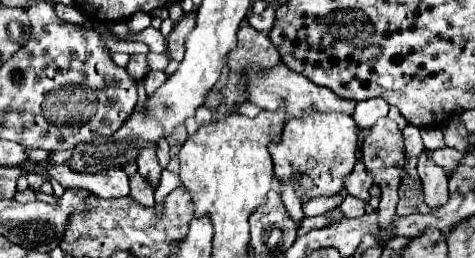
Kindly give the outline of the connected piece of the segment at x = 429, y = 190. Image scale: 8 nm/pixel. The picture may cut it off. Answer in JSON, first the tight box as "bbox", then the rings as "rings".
{"bbox":[417,152,449,208],"rings":[[[423,152],[419,156],[419,164],[417,164],[417,172],[419,178],[423,182],[423,194],[425,194],[425,204],[429,208],[439,208],[449,200],[449,192],[447,192],[447,182],[449,176],[447,172],[431,162],[429,152]]]}

